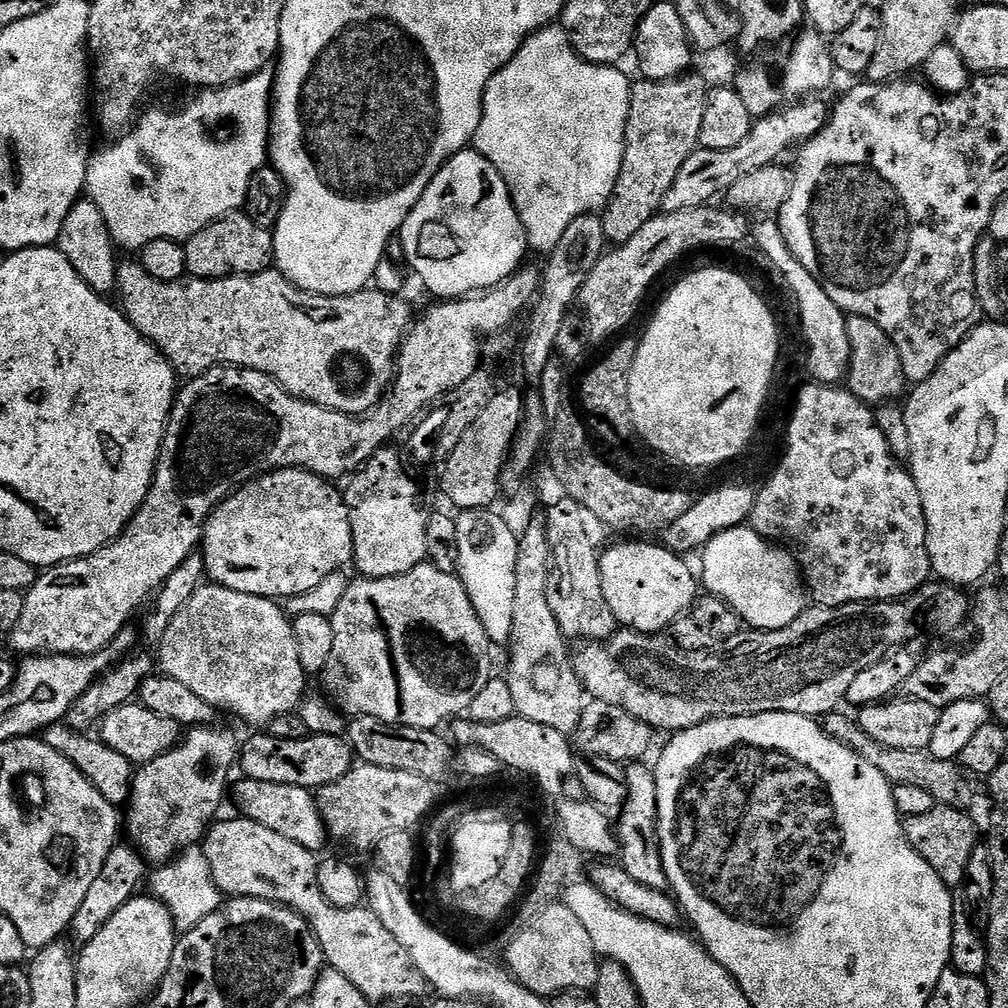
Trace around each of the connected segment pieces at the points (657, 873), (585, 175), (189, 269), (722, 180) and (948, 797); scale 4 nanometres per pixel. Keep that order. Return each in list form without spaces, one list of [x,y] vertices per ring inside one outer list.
[[[632,762],[627,765],[624,781],[626,782],[626,802],[618,810],[618,863],[621,868],[630,874],[636,882],[642,882],[642,886],[650,886],[654,890],[665,890],[668,888],[666,870],[662,866],[662,850],[658,838],[658,786],[656,785],[656,774],[647,763]]]
[[[549,26],[541,28],[540,31],[528,37],[518,50],[518,54],[514,54],[512,61],[502,70],[498,70],[498,74],[494,74],[494,78],[488,83],[488,90],[484,95],[484,114],[476,131],[474,148],[475,151],[483,154],[504,176],[508,189],[512,191],[512,201],[516,207],[516,213],[520,216],[524,232],[528,235],[529,249],[533,253],[547,254],[552,252],[554,246],[558,246],[558,242],[562,242],[562,234],[566,234],[566,230],[576,218],[599,213],[612,199],[612,191],[624,165],[624,135],[628,130],[628,115],[632,105],[632,84],[619,72],[620,70],[616,66],[592,64],[589,60],[582,59],[576,53],[571,36],[564,31],[563,27]]]
[[[233,214],[215,220],[183,241],[186,273],[197,280],[221,280],[231,276],[253,276],[273,267],[272,232],[258,226],[247,214]]]
[[[808,98],[796,102],[793,108],[781,107],[771,114],[759,117],[753,123],[750,134],[745,141],[734,150],[706,150],[697,148],[682,162],[682,170],[678,170],[678,178],[674,178],[674,186],[664,199],[664,212],[677,212],[687,208],[702,208],[713,203],[715,196],[723,197],[738,178],[746,178],[746,174],[754,174],[754,170],[762,170],[762,166],[777,163],[788,151],[806,143],[817,136],[828,125],[830,104],[820,100],[824,98]]]
[[[834,711],[823,717],[824,733],[830,738],[841,740],[843,744],[848,745],[859,756],[866,758],[872,766],[882,770],[884,777],[893,786],[897,784],[919,786],[922,790],[927,790],[936,799],[937,805],[961,810],[971,809],[970,806],[975,802],[976,795],[982,792],[981,777],[976,776],[970,770],[966,770],[966,766],[962,766],[959,762],[941,760],[928,750],[923,752],[918,750],[894,750],[890,746],[882,746],[871,740],[855,723],[848,724],[847,718],[840,715],[839,711]]]

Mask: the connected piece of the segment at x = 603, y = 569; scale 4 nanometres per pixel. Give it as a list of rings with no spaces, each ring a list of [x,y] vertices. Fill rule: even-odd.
[[[663,543],[656,544],[616,544],[613,548],[603,549],[600,552],[600,573],[602,574],[602,594],[606,594],[606,602],[610,605],[610,610],[614,610],[614,618],[617,625],[623,626],[625,629],[634,632],[647,632],[649,634],[660,634],[665,630],[671,629],[671,626],[683,612],[688,611],[698,599],[698,591],[696,592],[696,584],[698,588],[698,580],[692,577],[692,572],[688,569],[688,564],[683,555],[677,554],[670,548],[664,547]]]

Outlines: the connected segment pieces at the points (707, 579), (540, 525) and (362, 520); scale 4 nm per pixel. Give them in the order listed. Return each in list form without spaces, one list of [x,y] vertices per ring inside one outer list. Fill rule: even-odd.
[[[741,526],[738,528],[731,528],[726,530],[722,534],[718,534],[712,541],[705,544],[702,549],[702,555],[704,555],[704,580],[702,576],[702,584],[704,584],[709,593],[714,596],[720,596],[724,599],[730,607],[733,608],[735,612],[743,614],[745,617],[748,616],[780,616],[778,618],[779,626],[790,626],[790,622],[794,622],[794,618],[798,618],[803,614],[806,607],[806,585],[804,582],[803,575],[800,570],[799,564],[797,564],[796,559],[790,555],[788,549],[781,548],[772,543],[770,540],[763,540],[759,534],[751,528],[751,526]]]
[[[536,518],[518,539],[520,549],[514,586],[514,626],[510,641],[512,676],[507,677],[510,690],[514,694],[516,715],[542,726],[551,726],[559,732],[572,734],[582,718],[586,693],[572,665],[573,653],[568,652],[569,641],[558,626],[558,618],[554,618],[550,610],[548,577],[552,555],[547,523]]]
[[[392,446],[378,449],[348,482],[343,497],[352,531],[352,564],[360,571],[357,573],[377,580],[406,574],[425,563],[429,513],[420,505],[420,492]]]

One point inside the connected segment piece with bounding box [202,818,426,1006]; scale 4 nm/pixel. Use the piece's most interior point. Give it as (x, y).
(248, 860)

